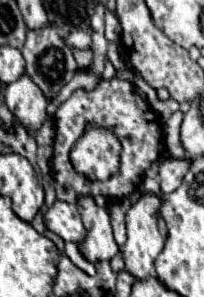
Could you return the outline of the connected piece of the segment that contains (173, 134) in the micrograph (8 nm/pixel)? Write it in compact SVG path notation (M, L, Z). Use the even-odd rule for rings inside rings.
M174 111L166 121L164 121L164 153L170 159L188 159L184 149L180 147L180 123L182 123L182 111Z

